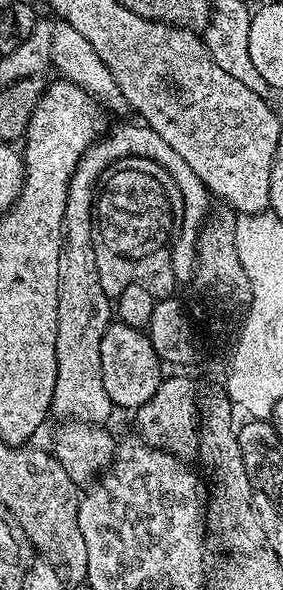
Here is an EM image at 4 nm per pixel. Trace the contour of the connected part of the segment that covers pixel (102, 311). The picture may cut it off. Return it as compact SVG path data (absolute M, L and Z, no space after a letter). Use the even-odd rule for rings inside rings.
M113 134L102 137L96 144L90 146L79 160L75 172L69 181L67 188L67 198L65 200L65 222L63 225L63 241L61 244L61 255L59 256L59 308L57 309L57 331L55 332L55 392L53 393L53 405L51 407L54 415L58 414L61 420L71 422L92 422L94 424L108 423L109 413L115 410L113 402L107 396L107 388L103 388L103 372L99 364L99 344L103 342L103 332L107 332L111 321L109 306L111 299L103 292L99 284L99 272L95 268L95 252L93 251L93 204L95 201L95 191L101 181L101 175L105 173L107 160L114 156L133 156L141 155L167 168L175 180L175 184L181 190L181 195L185 201L185 219L181 221L181 228L177 232L177 239L173 242L173 260L175 263L175 273L177 281L181 284L192 283L193 265L197 263L197 232L206 221L205 202L197 198L197 190L202 189L201 181L187 168L183 156L163 140L163 136L153 134L149 138L132 138L129 134Z

